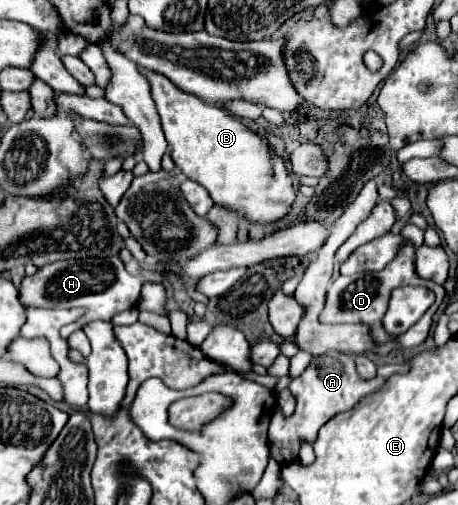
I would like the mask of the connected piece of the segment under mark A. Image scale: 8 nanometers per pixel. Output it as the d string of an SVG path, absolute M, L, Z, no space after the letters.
M327 352L323 356L319 356L317 360L313 360L305 372L297 378L291 380L289 390L293 392L297 406L293 416L283 418L281 410L277 410L271 416L271 426L269 426L269 442L271 442L271 454L279 464L287 464L293 462L293 458L299 452L299 444L301 440L313 444L317 438L319 428L333 418L337 412L345 412L347 408L353 408L357 404L357 400L365 398L367 394L377 390L377 382L375 380L363 380L357 374L355 368L355 360L349 354L341 354L341 352Z

